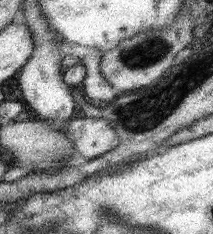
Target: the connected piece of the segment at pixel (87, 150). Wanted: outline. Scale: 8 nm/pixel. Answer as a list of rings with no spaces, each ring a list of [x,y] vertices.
[[[71,117],[71,121],[63,126],[71,135],[75,151],[79,151],[87,161],[119,146],[119,135],[107,119]]]

